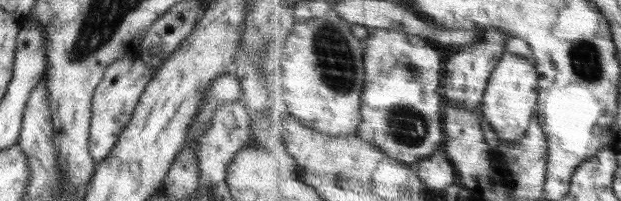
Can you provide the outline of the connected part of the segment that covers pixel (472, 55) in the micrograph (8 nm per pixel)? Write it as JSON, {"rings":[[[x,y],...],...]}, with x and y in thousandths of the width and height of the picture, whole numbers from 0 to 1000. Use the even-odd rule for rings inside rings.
{"rings":[[[787,134],[775,149],[775,204],[758,214],[746,234],[742,259],[726,289],[726,308],[718,328],[720,408],[717,408],[718,517],[742,522],[752,542],[778,552],[781,463],[786,453],[794,363],[800,348],[800,323],[812,289],[816,259],[816,209],[826,184],[823,159],[804,134]],[[775,517],[775,527],[771,527]]]}

